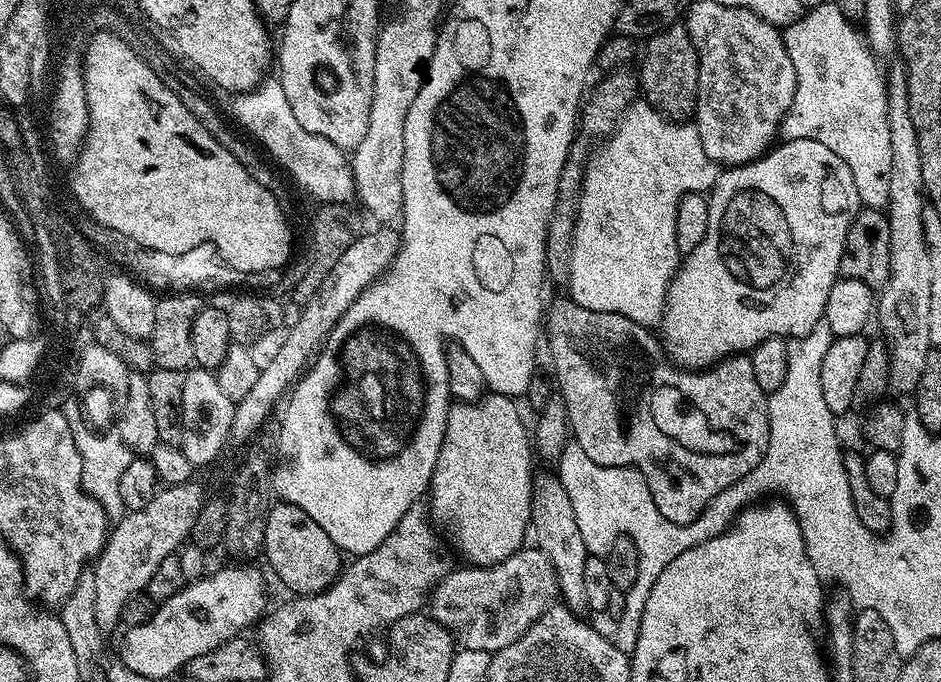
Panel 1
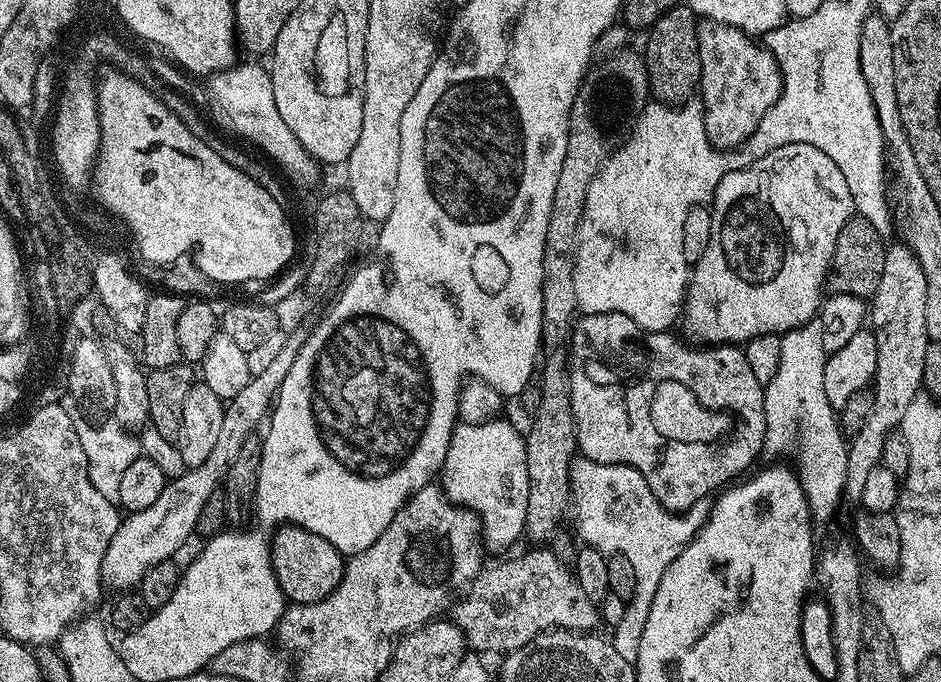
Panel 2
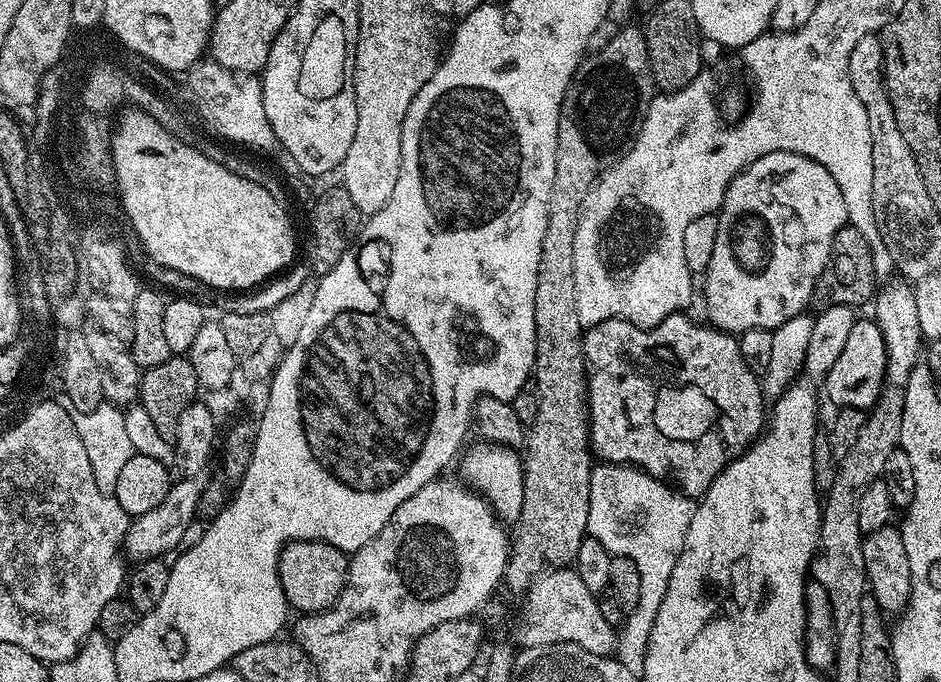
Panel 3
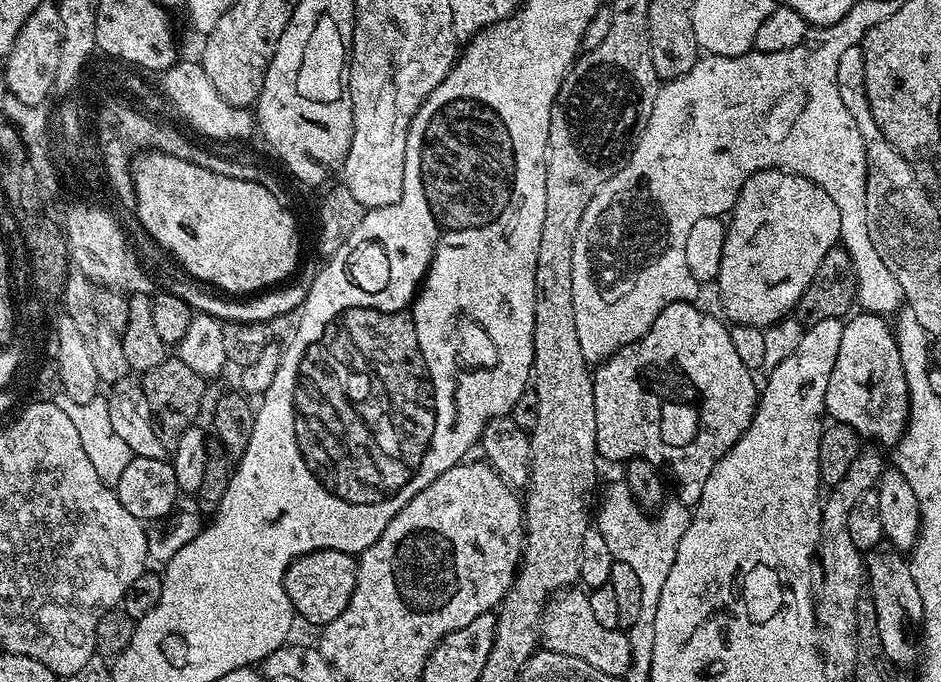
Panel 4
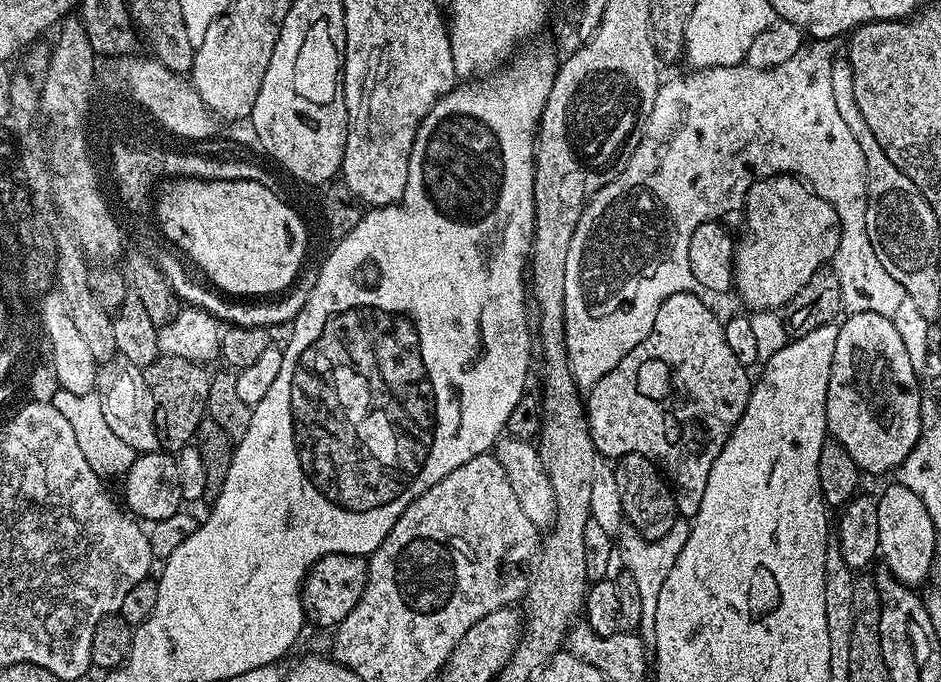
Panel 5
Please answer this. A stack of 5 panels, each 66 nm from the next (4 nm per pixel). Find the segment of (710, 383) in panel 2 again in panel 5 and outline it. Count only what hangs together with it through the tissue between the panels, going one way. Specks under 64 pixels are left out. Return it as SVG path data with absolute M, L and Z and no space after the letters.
M694 292L670 294L658 310L650 334L646 334L646 338L586 396L588 428L592 431L592 445L597 453L601 457L619 458L633 452L650 458L662 469L674 489L677 513L688 518L695 516L698 510L706 490L706 478L710 478L710 466L714 466L714 458L718 458L728 435L742 418L753 386L753 381L748 380L749 369L734 358L726 342L721 317L716 317L704 305L703 298Z

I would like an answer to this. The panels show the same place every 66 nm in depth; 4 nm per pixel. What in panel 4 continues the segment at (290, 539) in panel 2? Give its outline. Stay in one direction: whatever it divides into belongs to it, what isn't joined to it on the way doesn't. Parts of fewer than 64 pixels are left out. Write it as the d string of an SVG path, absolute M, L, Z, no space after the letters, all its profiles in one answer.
M323 548L293 560L284 575L284 589L297 617L323 626L334 622L346 606L350 606L350 594L358 582L358 560L351 552Z

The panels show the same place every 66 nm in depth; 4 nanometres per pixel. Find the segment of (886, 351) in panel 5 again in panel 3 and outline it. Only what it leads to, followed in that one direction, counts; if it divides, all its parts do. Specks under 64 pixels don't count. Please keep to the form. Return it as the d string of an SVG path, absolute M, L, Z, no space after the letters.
M857 319L856 325L850 330L848 341L842 354L830 366L828 375L823 377L822 388L828 391L830 399L840 408L856 407L870 410L880 397L884 388L886 374L886 342L882 338L882 330L876 325L875 319Z

